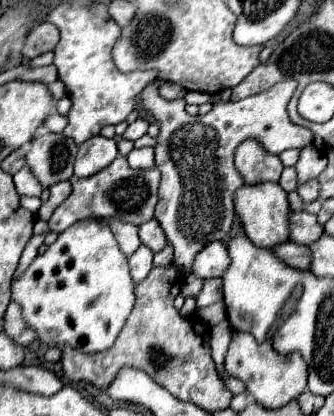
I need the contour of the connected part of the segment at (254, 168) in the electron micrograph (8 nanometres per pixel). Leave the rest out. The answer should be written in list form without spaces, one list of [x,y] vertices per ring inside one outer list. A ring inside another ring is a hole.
[[[246,140],[236,150],[236,168],[246,184],[278,182],[284,166],[277,155],[268,154],[256,140]]]

